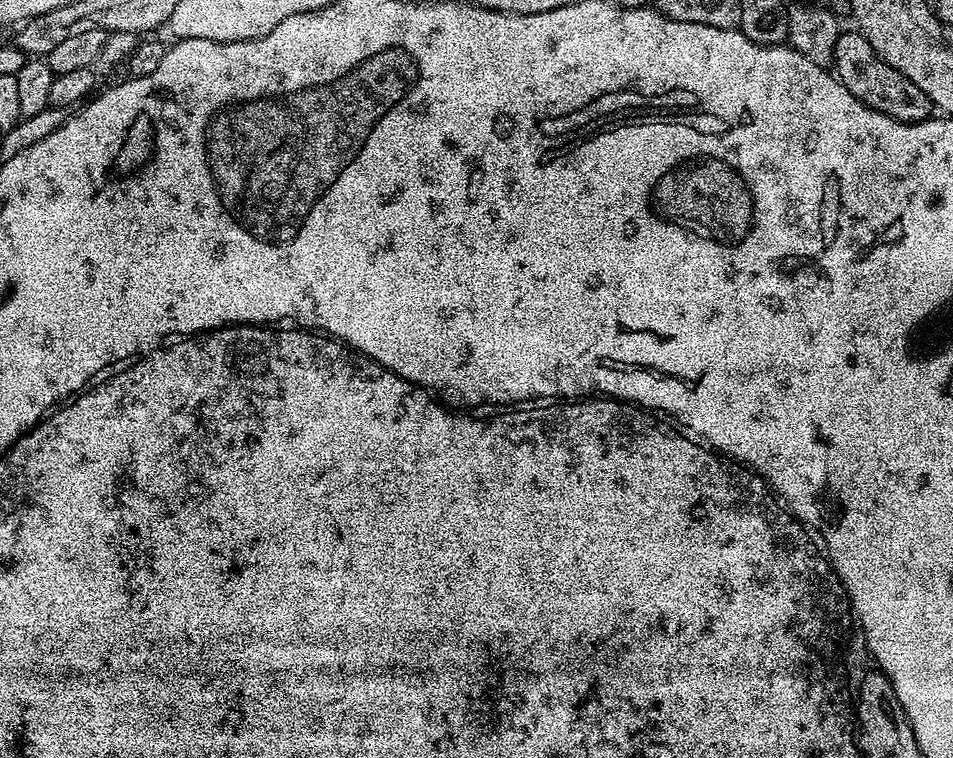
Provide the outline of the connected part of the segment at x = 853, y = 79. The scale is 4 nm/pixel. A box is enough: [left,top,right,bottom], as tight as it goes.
[834,30,934,124]

